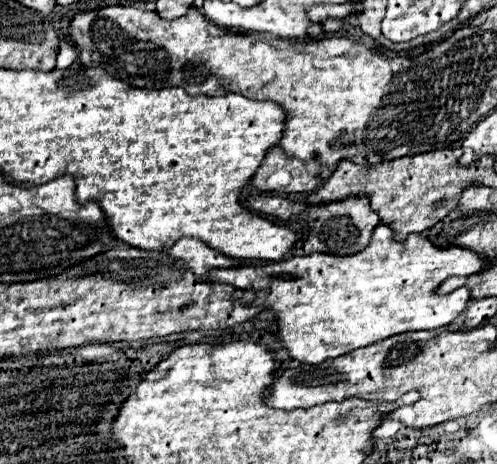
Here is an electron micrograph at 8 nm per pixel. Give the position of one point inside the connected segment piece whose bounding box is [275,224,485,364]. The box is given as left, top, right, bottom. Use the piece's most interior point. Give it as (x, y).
(348, 301)

